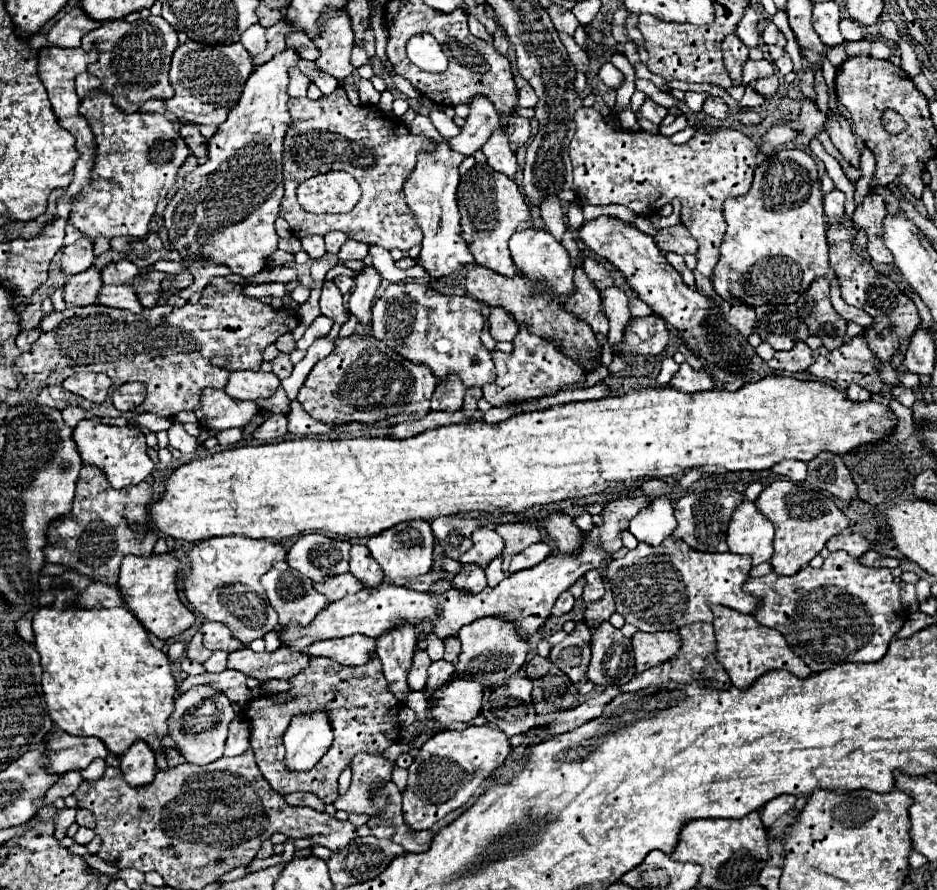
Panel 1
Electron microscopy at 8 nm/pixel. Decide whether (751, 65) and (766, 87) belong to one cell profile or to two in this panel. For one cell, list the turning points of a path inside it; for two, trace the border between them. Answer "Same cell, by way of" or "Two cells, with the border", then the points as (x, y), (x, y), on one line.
Two cells, with the border (753, 85), (753, 83), (756, 82), (756, 80), (759, 80), (760, 78), (767, 78), (777, 73)

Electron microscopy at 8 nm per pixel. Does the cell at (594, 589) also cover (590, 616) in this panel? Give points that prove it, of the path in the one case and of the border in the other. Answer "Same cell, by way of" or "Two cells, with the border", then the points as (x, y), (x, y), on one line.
Two cells, with the border (588, 603), (602, 601), (602, 598), (605, 596), (604, 580)

